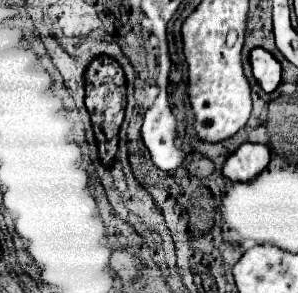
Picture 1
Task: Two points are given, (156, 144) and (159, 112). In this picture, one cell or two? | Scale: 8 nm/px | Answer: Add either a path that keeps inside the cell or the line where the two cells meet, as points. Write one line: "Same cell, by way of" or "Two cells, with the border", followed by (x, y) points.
Same cell, by way of (147, 127)

